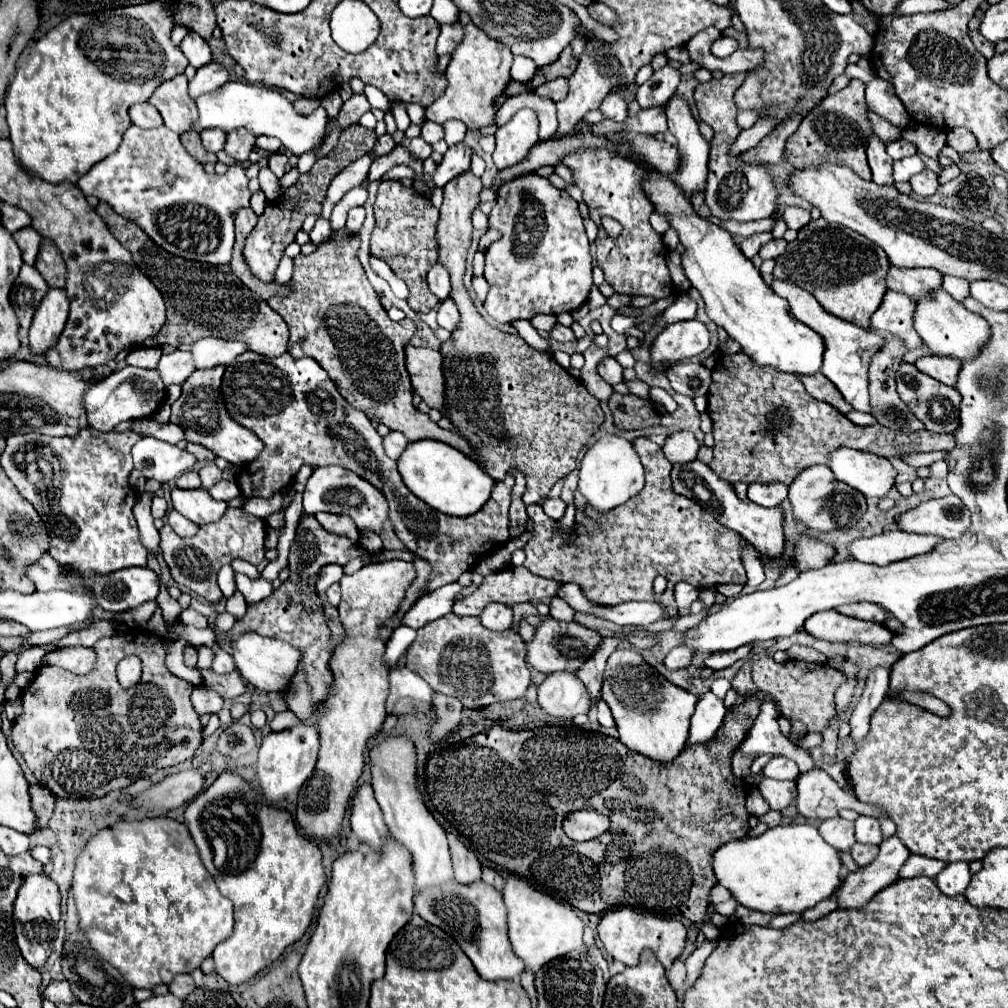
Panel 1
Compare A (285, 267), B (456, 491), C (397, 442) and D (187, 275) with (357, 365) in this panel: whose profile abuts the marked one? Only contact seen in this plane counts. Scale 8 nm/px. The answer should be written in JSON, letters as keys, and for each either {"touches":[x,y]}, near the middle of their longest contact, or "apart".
{"A":{"touches":[292,269]},"B":{"touches":[449,446]},"C":{"touches":[401,434]},"D":{"touches":[283,320]}}

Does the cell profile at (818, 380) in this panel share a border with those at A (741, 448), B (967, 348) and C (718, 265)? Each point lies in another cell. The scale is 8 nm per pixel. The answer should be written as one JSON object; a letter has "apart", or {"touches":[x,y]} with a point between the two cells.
{"A":{"touches":[819,399]},"B":"apart","C":{"touches":[809,374]}}

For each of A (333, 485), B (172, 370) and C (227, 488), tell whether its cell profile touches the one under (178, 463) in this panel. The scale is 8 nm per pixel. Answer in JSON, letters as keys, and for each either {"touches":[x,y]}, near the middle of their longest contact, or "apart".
{"A":"apart","B":"apart","C":"apart"}

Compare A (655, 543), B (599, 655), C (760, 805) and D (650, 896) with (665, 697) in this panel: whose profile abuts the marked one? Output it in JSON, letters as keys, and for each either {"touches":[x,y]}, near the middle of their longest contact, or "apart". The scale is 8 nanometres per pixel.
{"A":"apart","B":{"touches":[604,670]},"C":"apart","D":{"touches":[647,757]}}

